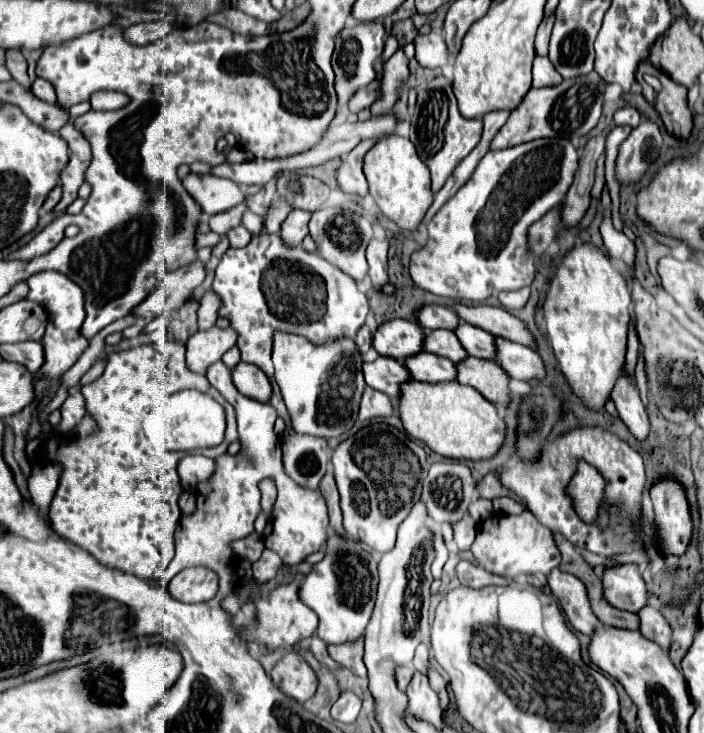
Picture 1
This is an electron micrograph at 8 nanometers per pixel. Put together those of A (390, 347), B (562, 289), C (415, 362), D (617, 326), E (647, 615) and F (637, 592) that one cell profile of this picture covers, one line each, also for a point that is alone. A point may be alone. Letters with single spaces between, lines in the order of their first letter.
A
B D
C
E
F

